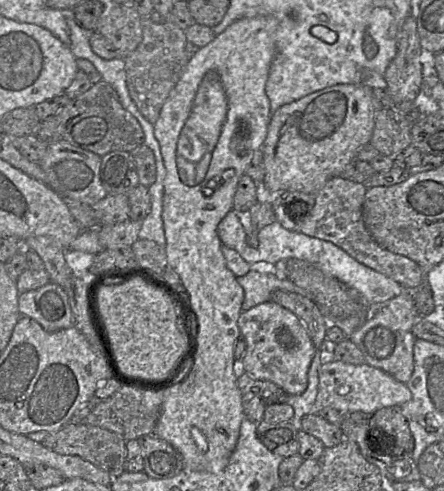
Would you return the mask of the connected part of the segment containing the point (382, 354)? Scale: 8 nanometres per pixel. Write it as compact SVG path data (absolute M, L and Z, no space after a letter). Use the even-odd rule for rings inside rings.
M404 290L400 295L378 306L370 306L371 315L357 328L349 339L362 352L365 363L379 368L397 381L406 384L414 370L413 347L416 337L412 328L423 316L418 311L412 290Z

